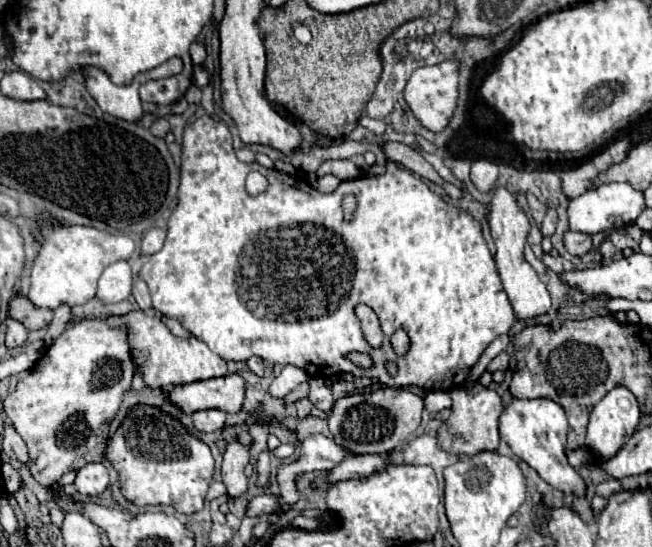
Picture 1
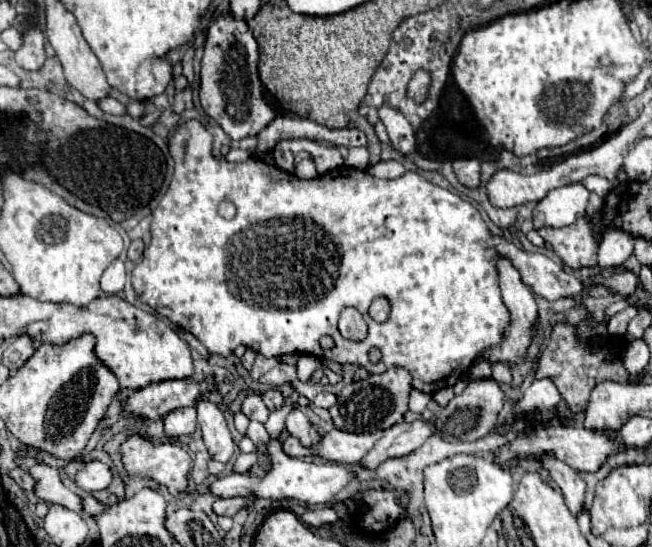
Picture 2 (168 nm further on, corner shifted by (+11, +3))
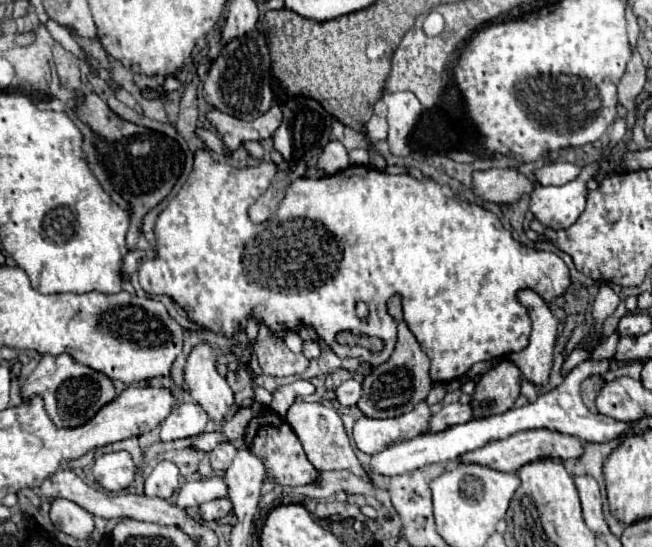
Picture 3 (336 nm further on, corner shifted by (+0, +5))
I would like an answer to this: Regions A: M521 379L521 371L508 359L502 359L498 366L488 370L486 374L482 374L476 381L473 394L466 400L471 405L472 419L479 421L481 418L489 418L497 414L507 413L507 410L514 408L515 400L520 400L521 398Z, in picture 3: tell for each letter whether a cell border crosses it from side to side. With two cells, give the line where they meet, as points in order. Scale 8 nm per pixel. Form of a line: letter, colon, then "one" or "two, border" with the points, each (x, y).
A: one

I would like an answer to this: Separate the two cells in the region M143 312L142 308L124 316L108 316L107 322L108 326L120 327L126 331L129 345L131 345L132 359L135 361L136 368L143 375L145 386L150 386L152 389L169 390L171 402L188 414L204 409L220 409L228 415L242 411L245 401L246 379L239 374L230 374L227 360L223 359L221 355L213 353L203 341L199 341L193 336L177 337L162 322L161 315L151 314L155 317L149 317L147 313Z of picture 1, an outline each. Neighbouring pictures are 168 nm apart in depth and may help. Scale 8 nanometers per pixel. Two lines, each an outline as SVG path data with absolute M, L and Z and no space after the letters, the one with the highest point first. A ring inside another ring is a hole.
M144 309L132 311L124 316L108 316L108 326L120 327L127 333L129 345L131 345L132 359L136 368L143 375L145 386L152 389L160 388L169 390L195 381L205 381L217 377L230 375L227 360L221 355L213 353L209 346L195 337L181 338L169 331L162 322L160 316L151 314L149 317L143 313Z
M239 374L195 381L169 389L170 400L185 413L220 409L228 415L239 413L245 401L246 379Z

